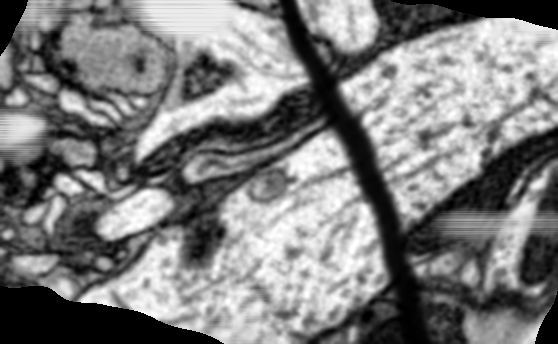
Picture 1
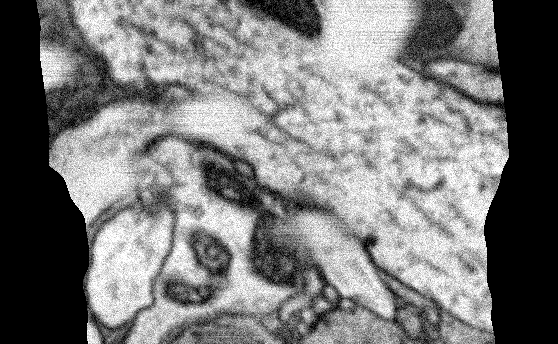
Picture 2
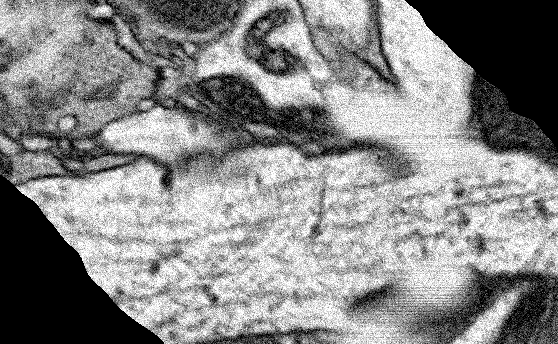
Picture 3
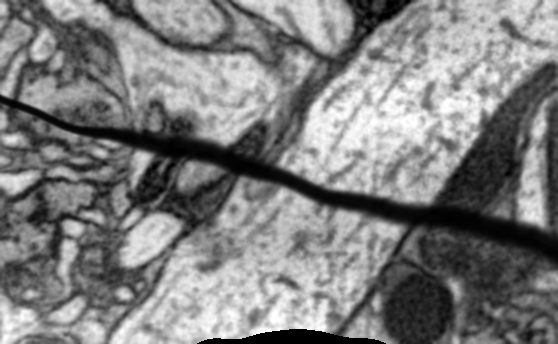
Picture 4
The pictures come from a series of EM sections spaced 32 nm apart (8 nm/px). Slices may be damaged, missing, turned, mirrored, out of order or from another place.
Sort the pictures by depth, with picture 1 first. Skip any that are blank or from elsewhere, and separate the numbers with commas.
1, 4, 3, 2

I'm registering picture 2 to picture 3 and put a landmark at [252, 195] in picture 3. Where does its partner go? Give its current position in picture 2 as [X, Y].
[312, 176]

